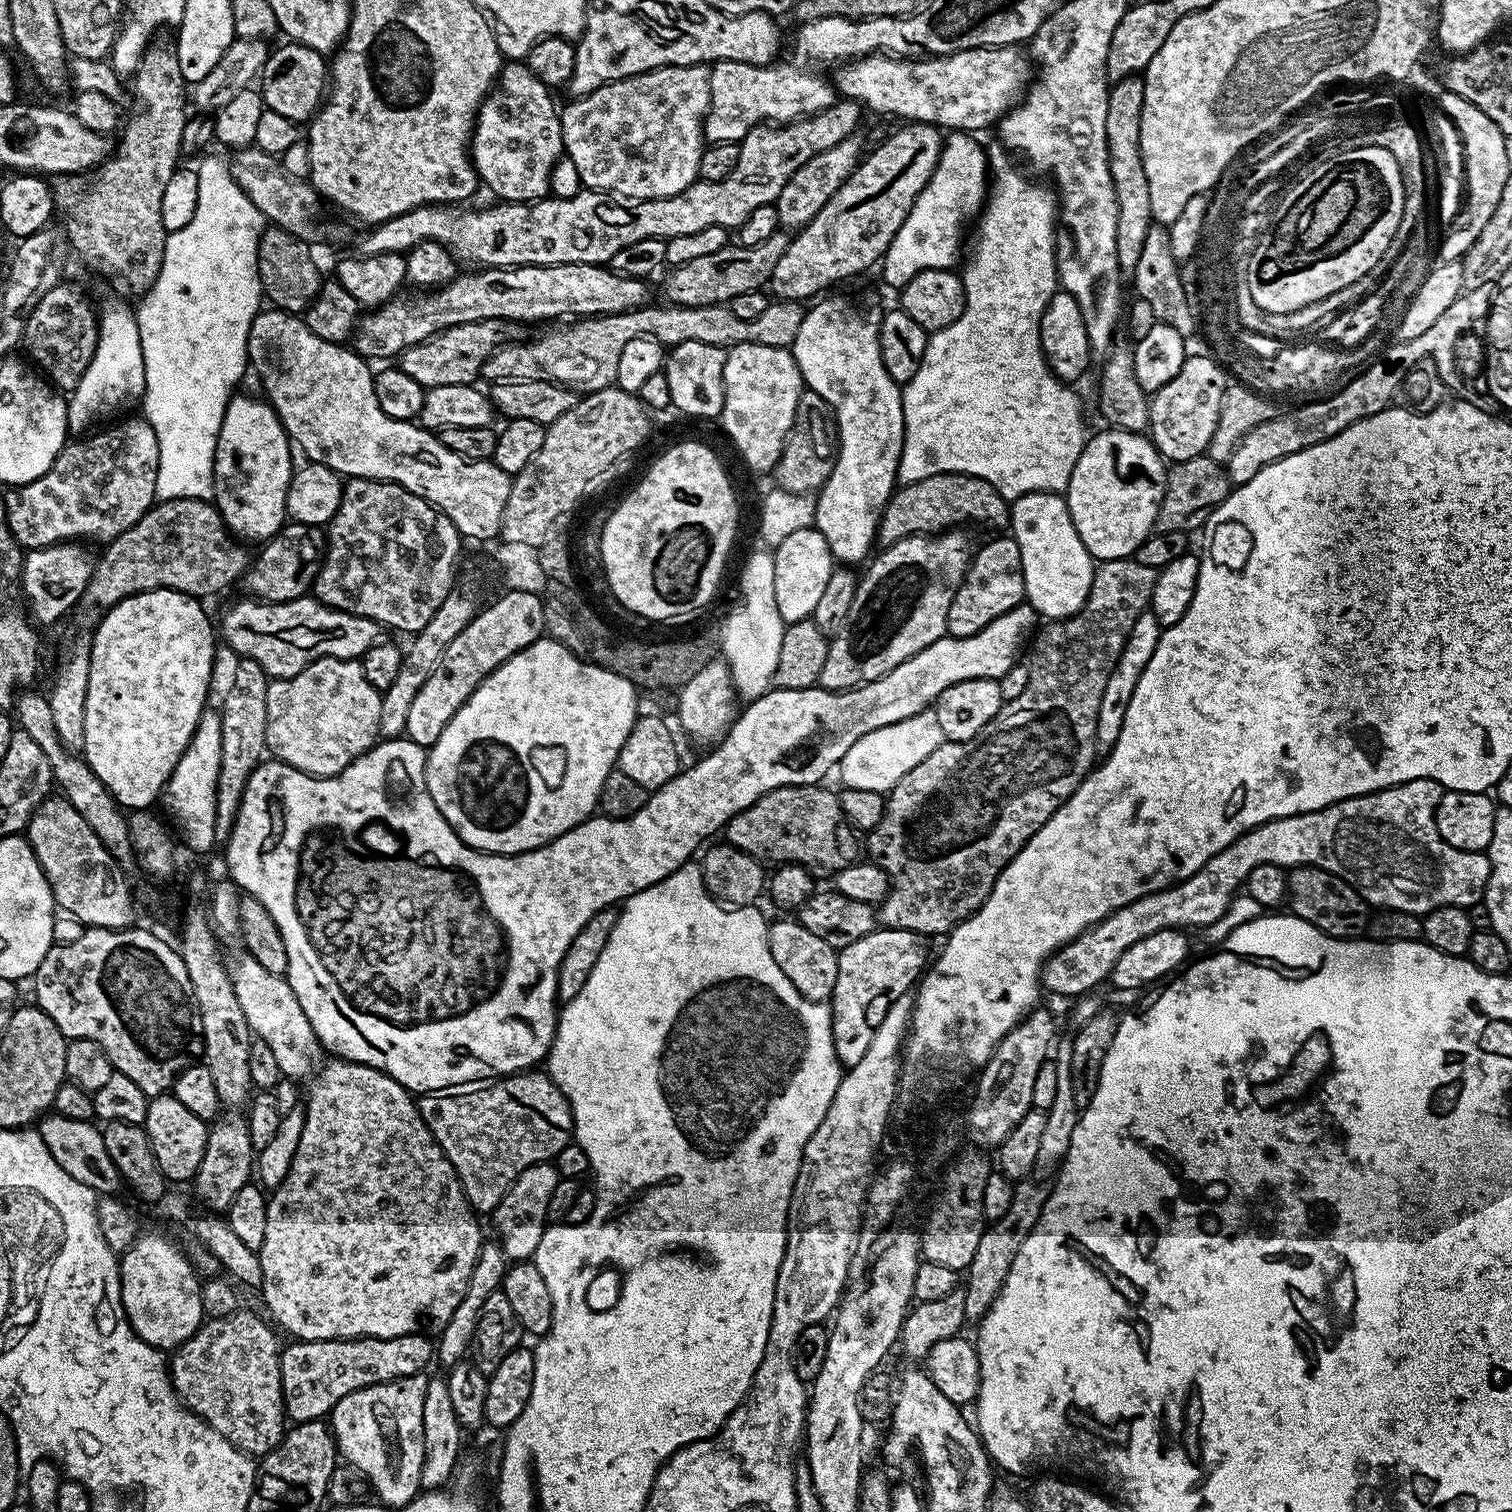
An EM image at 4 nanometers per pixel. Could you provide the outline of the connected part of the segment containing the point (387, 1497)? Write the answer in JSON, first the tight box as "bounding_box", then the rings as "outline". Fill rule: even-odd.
{"bounding_box":[330,1372,429,1510],"outline":[[[419,1372],[385,1384],[372,1384],[346,1394],[332,1407],[330,1427],[336,1437],[336,1450],[345,1465],[359,1470],[370,1485],[375,1499],[385,1509],[399,1510],[421,1491],[422,1474],[422,1401],[426,1399],[429,1377]]]}

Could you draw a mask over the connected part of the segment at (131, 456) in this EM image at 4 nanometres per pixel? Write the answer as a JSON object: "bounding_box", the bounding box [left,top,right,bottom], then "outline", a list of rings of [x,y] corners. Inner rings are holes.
{"bounding_box":[7,420,158,549],"outline":[[[123,420],[119,421],[121,424],[117,428],[108,428],[105,432],[93,431],[83,438],[66,443],[48,472],[36,481],[13,487],[8,492],[7,526],[12,537],[20,543],[21,549],[49,548],[50,545],[61,542],[113,540],[130,530],[130,526],[137,524],[149,508],[157,503],[158,438],[148,420]]]}

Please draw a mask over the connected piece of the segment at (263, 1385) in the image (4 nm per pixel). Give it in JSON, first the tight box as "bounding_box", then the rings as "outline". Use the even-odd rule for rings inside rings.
{"bounding_box":[170,1310,286,1458],"outline":[[[237,1310],[233,1316],[223,1316],[217,1320],[205,1319],[199,1330],[181,1348],[171,1353],[170,1371],[176,1395],[189,1411],[218,1430],[218,1434],[225,1436],[235,1448],[247,1452],[253,1458],[259,1458],[278,1447],[286,1431],[284,1395],[280,1381],[282,1344],[276,1341],[275,1334],[260,1317],[244,1311]]]}

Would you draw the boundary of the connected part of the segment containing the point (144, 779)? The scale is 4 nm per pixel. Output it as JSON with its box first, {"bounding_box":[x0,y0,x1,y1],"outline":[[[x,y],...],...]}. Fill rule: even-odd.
{"bounding_box":[82,588,218,810],"outline":[[[156,588],[152,592],[138,592],[134,596],[128,596],[122,602],[118,602],[113,606],[113,608],[109,608],[107,612],[104,613],[103,616],[100,617],[99,624],[95,625],[94,634],[91,633],[90,639],[92,641],[92,653],[90,654],[90,686],[88,687],[88,693],[86,694],[86,726],[84,727],[84,747],[82,749],[82,755],[84,757],[84,761],[89,764],[89,766],[94,770],[94,774],[101,780],[105,786],[108,787],[109,792],[112,793],[113,796],[116,797],[117,805],[121,809],[124,810],[148,810],[153,806],[152,803],[155,800],[159,801],[161,799],[162,793],[168,787],[168,780],[174,774],[174,768],[178,766],[178,762],[182,758],[182,754],[186,750],[188,746],[190,746],[190,740],[194,738],[194,730],[198,726],[198,722],[202,718],[202,714],[206,711],[206,705],[204,704],[208,700],[208,687],[212,684],[212,667],[216,664],[216,640],[218,644],[218,636],[212,633],[212,624],[208,621],[208,616],[204,613],[204,608],[199,599],[195,596],[187,596],[185,592],[175,592],[174,590],[170,590],[169,588]]]}

